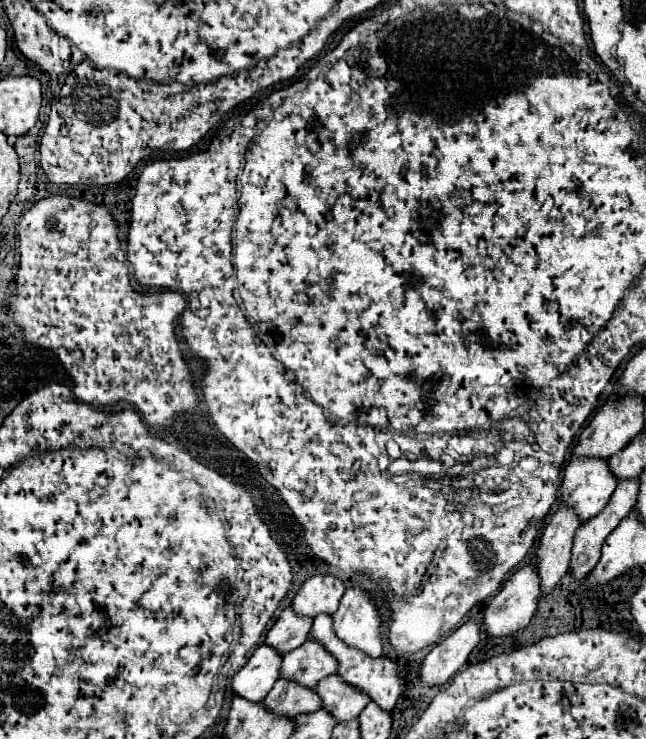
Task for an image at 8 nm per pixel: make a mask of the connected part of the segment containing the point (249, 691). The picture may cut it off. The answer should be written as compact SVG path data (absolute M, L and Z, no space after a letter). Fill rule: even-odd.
M259 646L249 662L231 676L231 690L249 702L263 702L275 680L279 678L279 654L269 646Z

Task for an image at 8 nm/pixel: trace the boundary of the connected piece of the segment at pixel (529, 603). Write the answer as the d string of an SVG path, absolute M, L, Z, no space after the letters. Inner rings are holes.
M527 564L521 570L513 572L507 578L507 582L503 584L503 588L499 590L499 594L483 610L483 628L485 628L487 636L493 636L493 638L507 636L507 634L513 634L513 632L525 628L537 610L539 594L541 594L539 578L537 578L533 564Z

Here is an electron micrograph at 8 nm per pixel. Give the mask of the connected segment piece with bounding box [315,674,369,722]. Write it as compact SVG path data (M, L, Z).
M333 674L323 678L315 692L323 700L323 710L327 710L337 722L355 720L369 704L367 698L357 694L357 690L351 690L351 686L347 686L345 682L339 682L339 678L335 678Z

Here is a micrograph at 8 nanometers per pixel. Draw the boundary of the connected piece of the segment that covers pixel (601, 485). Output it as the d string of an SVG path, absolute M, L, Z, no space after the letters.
M573 458L565 466L561 484L561 502L571 506L581 522L599 514L609 502L617 482L607 470L607 460Z

